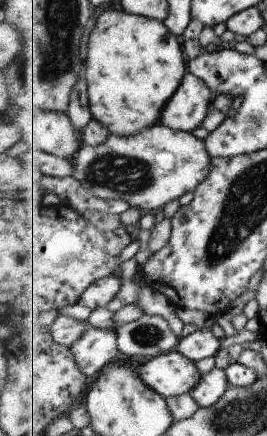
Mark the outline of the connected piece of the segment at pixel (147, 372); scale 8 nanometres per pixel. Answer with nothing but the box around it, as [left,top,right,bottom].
[138,349,203,398]

